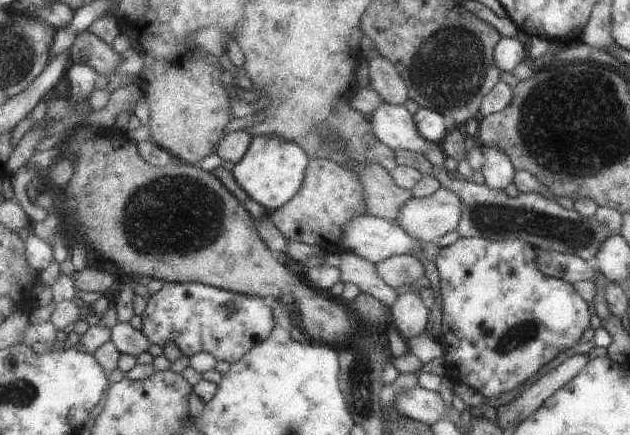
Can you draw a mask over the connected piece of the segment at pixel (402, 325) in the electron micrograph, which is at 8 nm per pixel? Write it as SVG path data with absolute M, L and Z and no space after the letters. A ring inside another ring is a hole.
M402 293L389 309L394 329L406 342L425 331L429 310L420 295Z

